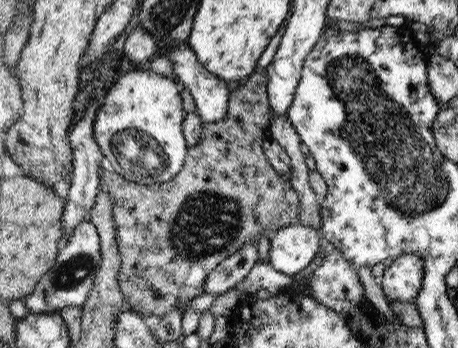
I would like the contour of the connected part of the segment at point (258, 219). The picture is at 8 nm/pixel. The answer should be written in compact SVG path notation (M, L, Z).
M257 69L257 72L248 76L243 80L237 89L230 93L228 114L221 121L212 123L203 123L201 130L201 140L195 146L188 146L187 158L184 160L184 166L180 172L171 180L152 185L142 185L137 182L125 179L121 174L113 171L110 165L105 166L104 178L105 184L109 186L113 198L117 204L115 205L115 220L118 228L118 244L124 259L124 266L120 275L120 283L125 294L127 309L143 316L167 316L173 310L183 310L193 298L204 293L205 282L208 276L221 264L224 263L228 256L235 255L241 248L249 243L258 245L261 234L271 229L287 228L292 226L299 216L299 195L295 189L291 188L291 184L285 182L285 178L281 178L275 168L271 166L271 162L267 160L265 152L263 152L263 140L269 136L269 118L273 116L273 108L271 100L268 98L268 69Z

